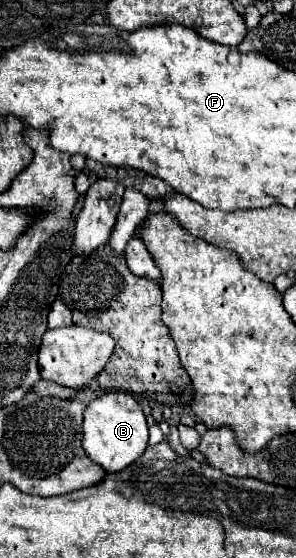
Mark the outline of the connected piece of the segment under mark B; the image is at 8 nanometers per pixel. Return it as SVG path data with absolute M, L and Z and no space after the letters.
M104 392L92 400L84 412L82 448L88 458L100 464L106 472L118 472L138 460L148 446L146 416L130 392Z

